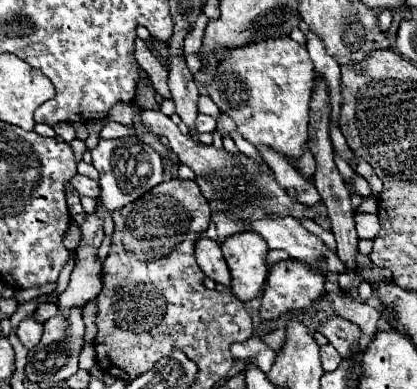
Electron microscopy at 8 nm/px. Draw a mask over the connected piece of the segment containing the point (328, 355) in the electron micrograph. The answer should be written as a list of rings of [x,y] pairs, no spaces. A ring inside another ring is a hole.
[[[327,343],[327,345],[321,347],[321,363],[323,363],[325,371],[333,371],[341,363],[341,359],[343,357],[335,351],[335,347],[331,347],[331,343]]]

